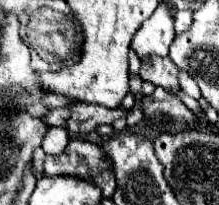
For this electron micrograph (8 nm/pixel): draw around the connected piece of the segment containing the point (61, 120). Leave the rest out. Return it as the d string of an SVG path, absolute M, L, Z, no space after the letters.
M55 108L55 110L49 110L47 116L43 116L43 122L47 126L61 126L61 128L65 128L65 116L69 116L67 110Z

